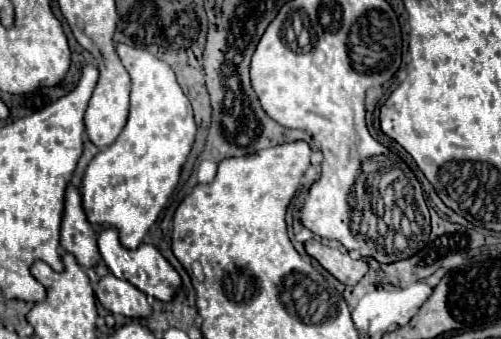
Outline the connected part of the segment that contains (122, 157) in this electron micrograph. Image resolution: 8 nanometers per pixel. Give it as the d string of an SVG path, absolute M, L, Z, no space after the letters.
M123 43L117 45L117 55L131 77L129 119L121 135L117 137L117 141L105 147L105 151L99 151L87 165L85 177L81 183L81 199L83 199L83 209L85 209L89 223L115 227L119 231L121 245L127 249L135 249L141 245L149 227L157 221L159 211L165 207L169 195L173 193L179 181L181 167L195 139L195 119L193 119L193 109L191 109L189 99L183 95L181 87L175 81L171 67L165 61L157 59L155 55L143 49L127 47Z

